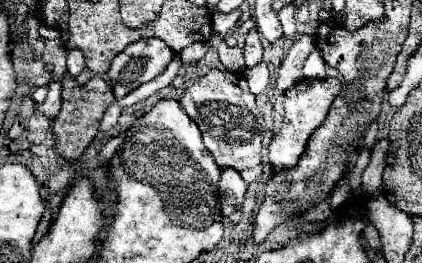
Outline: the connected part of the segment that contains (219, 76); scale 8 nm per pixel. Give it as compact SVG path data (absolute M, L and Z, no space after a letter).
M212 69L196 83L186 87L182 101L182 109L202 131L202 139L206 149L214 155L220 169L236 169L246 183L258 179L262 171L262 131L264 119L256 107L254 95L248 91L248 83L240 73L218 71Z

